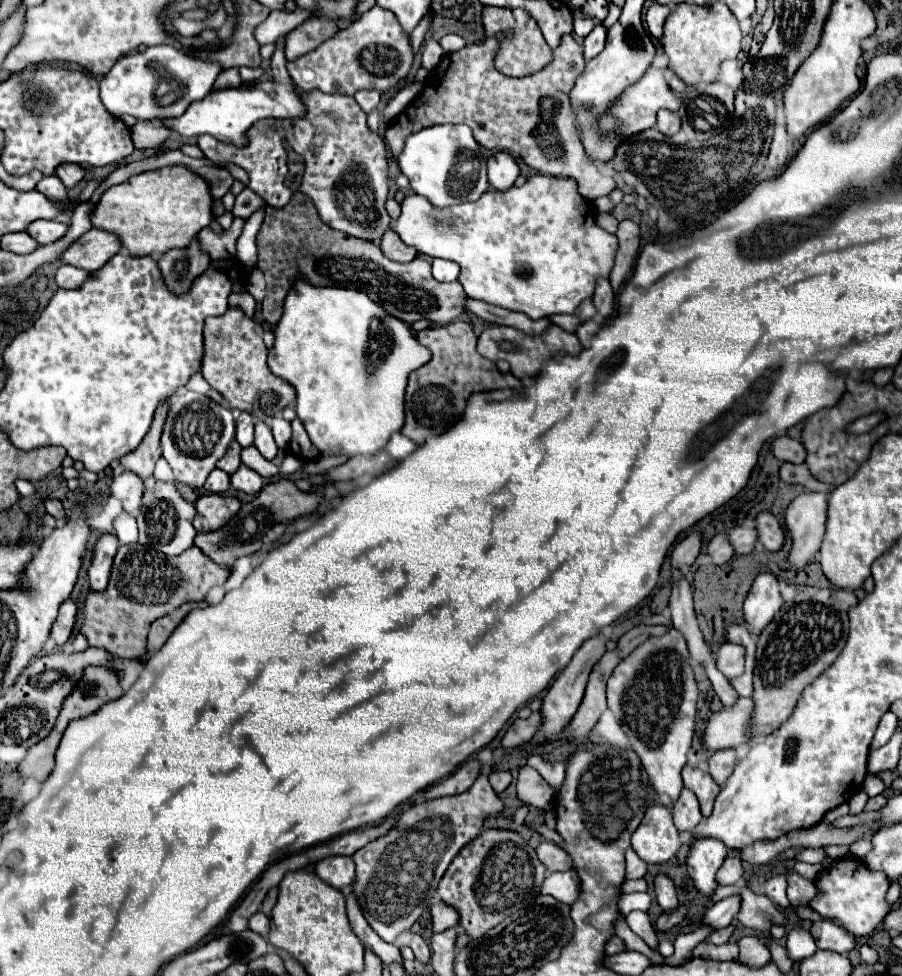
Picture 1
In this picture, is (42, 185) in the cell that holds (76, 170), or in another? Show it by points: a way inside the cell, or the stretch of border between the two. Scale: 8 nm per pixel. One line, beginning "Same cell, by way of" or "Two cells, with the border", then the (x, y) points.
Two cells, with the border (55, 173), (58, 176), (58, 179), (61, 179), (61, 182), (68, 189)

